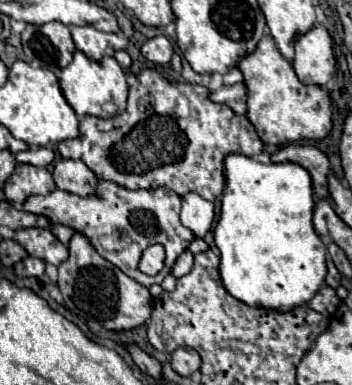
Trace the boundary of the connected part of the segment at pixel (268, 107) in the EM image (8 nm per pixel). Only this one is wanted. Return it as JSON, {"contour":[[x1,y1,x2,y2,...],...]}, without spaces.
{"contour":[[265,34,257,48,237,64,247,86,247,120,255,126,263,144,281,146,301,138,325,138,331,130,331,94,325,86,303,84,291,62,283,58,271,34]]}

